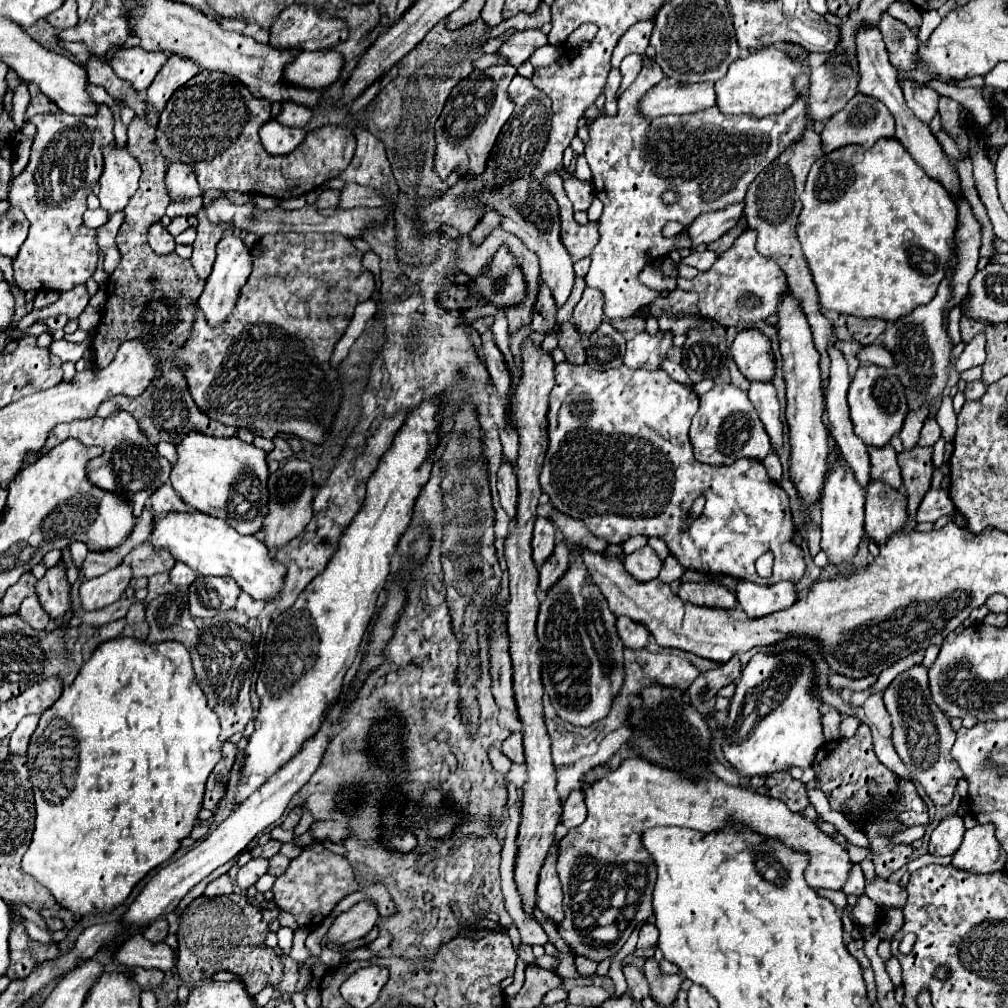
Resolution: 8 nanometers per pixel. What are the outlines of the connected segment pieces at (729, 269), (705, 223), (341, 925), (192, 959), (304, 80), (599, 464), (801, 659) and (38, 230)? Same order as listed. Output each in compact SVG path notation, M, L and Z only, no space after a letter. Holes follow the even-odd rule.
M746 229L734 245L718 257L710 271L698 273L694 279L678 279L678 287L698 293L698 309L704 317L724 325L752 325L756 321L776 323L776 309L782 291L786 291L784 271L770 259L756 251L756 231Z
M744 201L728 205L726 209L720 211L710 211L710 213L702 213L694 219L694 223L688 227L690 239L692 239L692 247L704 243L710 245L712 241L718 241L724 233L728 233L740 219L744 211Z
M370 899L360 901L352 909L336 917L326 937L336 943L348 943L354 939L362 939L364 935L372 931L372 927L376 925L376 919L378 919L376 903Z
M240 893L194 899L180 915L176 961L180 979L196 985L210 979L216 971L232 971L238 977L246 977L252 997L266 985L276 987L282 981L282 961L276 951L266 951L266 933L268 925L262 919L262 911Z
M300 51L284 71L284 79L304 89L324 89L338 81L344 57L338 51Z
M566 361L556 365L556 385L550 393L550 407L548 407L548 453L540 471L540 485L542 491L546 491L550 495L550 503L554 509L558 509L560 513L580 519L586 523L586 527L590 529L592 535L602 537L610 543L618 543L622 545L624 541L628 541L628 537L636 537L636 535L646 535L646 537L660 537L666 541L666 545L670 547L670 553L680 561L680 565L684 565L686 569L696 569L696 571L704 571L704 573L722 573L722 575L730 575L734 579L746 579L758 585L774 585L780 581L792 581L796 583L802 573L804 573L804 553L798 545L792 543L792 515L790 515L790 505L788 505L788 495L784 493L782 487L778 487L776 481L772 481L764 469L764 465L756 459L738 459L732 465L722 465L722 467L712 467L712 465L704 465L698 463L694 457L686 457L678 463L678 467L672 469L672 453L692 453L692 445L688 439L688 429L690 429L690 421L694 417L694 413L698 411L698 395L694 393L692 387L682 385L672 381L664 371L646 371L646 369L626 369L624 365L620 369L608 369L604 373L590 369L588 365L568 365ZM698 495L706 495L706 507L700 519L696 519L692 523L692 527L688 531L682 531L682 523L688 519L688 509L692 507L694 499ZM766 551L774 553L774 571L770 577L760 577L754 569L754 563L760 555L764 555Z
M758 653L746 665L738 685L736 695L730 701L730 715L724 721L724 739L722 751L726 761L736 767L742 777L754 775L770 775L778 771L790 771L790 767L810 767L816 751L824 743L822 725L820 725L820 703L812 695L812 661L802 653L782 653L782 655L766 655Z
M98 105L96 117L72 117L64 111L52 115L34 115L30 119L38 127L34 137L32 155L26 169L12 181L10 189L10 205L20 207L30 221L30 231L26 241L20 247L20 253L14 259L14 277L22 291L68 291L76 283L86 283L96 271L98 261L98 243L96 243L96 229L84 227L82 215L86 211L86 195L98 183L102 173L102 149L114 143L114 119L106 105Z

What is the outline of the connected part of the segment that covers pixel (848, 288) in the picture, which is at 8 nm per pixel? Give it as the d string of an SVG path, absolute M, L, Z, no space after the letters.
M880 139L880 141L876 141L876 145L872 149L862 149L860 145L846 145L842 149L836 149L824 157L820 157L808 173L806 189L800 195L800 201L802 201L802 213L798 217L796 233L798 233L798 239L802 243L802 253L804 253L808 265L810 265L810 271L814 275L814 283L816 283L818 293L820 293L820 303L824 307L834 309L842 315L854 315L860 319L876 317L876 319L884 319L884 321L896 321L896 319L912 313L916 307L928 305L934 299L938 285L944 279L946 269L948 269L952 243L954 243L954 231L958 227L958 219L956 219L958 209L956 209L952 197L948 195L946 187L942 187L940 181L928 177L924 173L924 169L910 157L910 153L900 145L900 141Z

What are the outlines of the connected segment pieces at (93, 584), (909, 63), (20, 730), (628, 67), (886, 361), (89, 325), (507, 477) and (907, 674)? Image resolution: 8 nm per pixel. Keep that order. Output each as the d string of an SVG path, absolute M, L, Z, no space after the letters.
M118 565L112 571L104 573L102 577L88 579L80 587L80 601L86 611L102 609L112 605L122 597L128 583L132 581L132 569L130 565Z
M888 13L882 15L882 21L878 27L884 35L884 43L890 53L892 65L904 71L914 71L918 65L918 39L910 31L910 27L890 17Z
M28 715L24 717L18 727L14 729L12 737L10 737L10 751L12 753L20 753L20 755L26 755L26 749L28 749L28 741L34 733L34 729L38 727L38 721L40 721L40 715Z
M632 53L632 55L628 55L628 57L624 57L624 61L622 61L622 65L620 65L620 73L622 73L622 87L619 87L619 90L616 93L616 99L618 100L622 95L622 91L638 77L638 73L640 73L640 69L642 69L642 55L636 55L636 53Z
M868 345L868 347L860 347L858 355L856 355L862 363L874 363L874 365L882 365L882 367L894 367L894 357L892 353L884 347L884 345Z
M88 305L78 317L78 328L89 332L98 325L100 317L100 313Z
M506 459L502 461L502 465L498 469L498 495L500 495L502 509L514 521L514 517L516 517L516 475L514 475L512 463Z
M914 665L912 669L900 673L884 691L884 703L894 725L892 741L896 753L908 771L914 773L914 779L922 783L930 801L934 805L948 805L952 801L954 787L958 779L964 777L964 773L950 755L956 739L956 733L950 727L950 719L944 717L944 713L940 713L940 709L936 709L928 697L928 669Z

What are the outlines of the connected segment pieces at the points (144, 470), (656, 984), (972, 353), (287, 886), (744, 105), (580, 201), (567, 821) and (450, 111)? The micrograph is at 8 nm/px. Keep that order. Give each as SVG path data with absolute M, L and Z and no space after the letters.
M120 411L120 413L114 413L108 419L94 417L94 419L88 419L88 421L72 421L68 425L58 425L52 431L52 437L48 437L42 453L50 451L54 445L62 443L68 437L74 437L74 439L82 441L84 445L106 445L106 451L100 457L96 457L88 463L88 469L86 469L88 479L104 491L120 493L122 497L126 497L132 503L136 517L142 513L142 509L144 509L146 501L152 497L152 493L160 485L164 485L170 477L172 465L168 463L168 459L164 459L156 451L156 445L152 445L148 441L148 437L140 431L138 421L130 413Z
M654 957L646 959L644 963L644 975L650 983L650 995L656 997L656 1001L664 1007L670 1007L676 999L676 993L680 991L682 985L682 977L680 975L666 975L660 971L658 963L654 961Z
M976 335L962 351L962 355L956 359L954 363L954 371L962 373L962 371L968 371L972 367L978 367L982 365L986 359L986 351L984 351L984 335Z
M314 843L308 845L286 869L284 875L280 875L272 887L274 891L274 903L294 915L294 919L300 925L306 927L314 927L320 925L330 913L332 909L348 895L358 891L360 885L354 879L354 869L348 863L346 857L342 855L334 855L332 851L328 851L324 845Z
M764 47L746 59L738 59L730 65L724 79L716 81L716 99L718 109L722 113L738 115L754 115L754 117L766 117L766 115L778 115L786 111L796 99L798 91L794 89L794 79L802 73L808 73L810 67L804 67L796 59L792 59L788 53L784 53L778 47Z
M568 177L564 181L564 189L566 189L566 195L568 199L572 201L574 205L574 211L588 211L592 199L594 199L594 189L592 189L592 183L586 183L586 181L578 181L574 177Z
M580 789L572 791L568 799L562 803L562 825L566 829L578 827L586 819L586 803L584 803L584 793Z
M492 65L484 71L484 75L478 75L476 71L470 73L466 79L462 79L452 91L450 97L442 109L442 117L436 119L436 149L434 149L434 173L440 179L448 179L450 173L458 173L458 177L476 177L482 175L486 169L486 161L488 155L504 127L504 123L508 121L508 117L514 111L514 105L508 97L508 85L512 81L512 77L516 75L516 69L512 65Z

